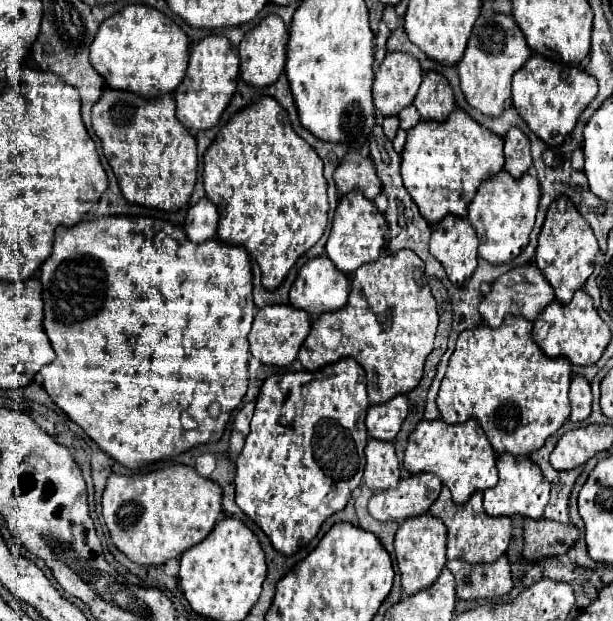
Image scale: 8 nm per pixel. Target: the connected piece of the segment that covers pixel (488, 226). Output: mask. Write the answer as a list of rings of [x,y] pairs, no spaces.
[[[501,170],[497,176],[483,182],[469,204],[467,220],[479,238],[479,256],[489,264],[505,264],[517,258],[529,244],[529,234],[535,224],[535,214],[539,208],[539,182],[535,176],[525,174],[515,180],[511,174]]]

